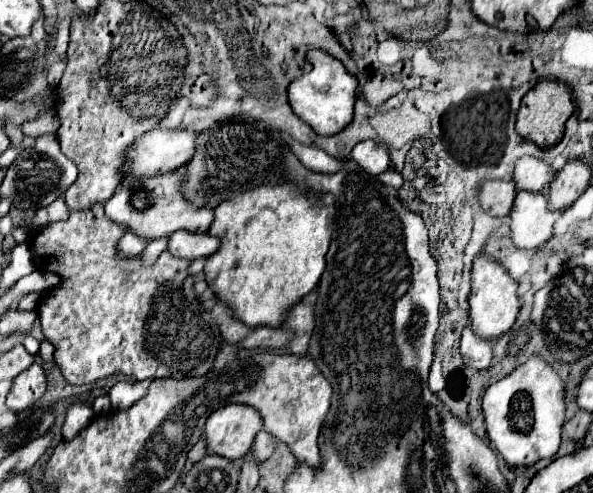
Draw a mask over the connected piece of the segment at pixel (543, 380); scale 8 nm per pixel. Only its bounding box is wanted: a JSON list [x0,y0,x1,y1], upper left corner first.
[484,357,564,467]

